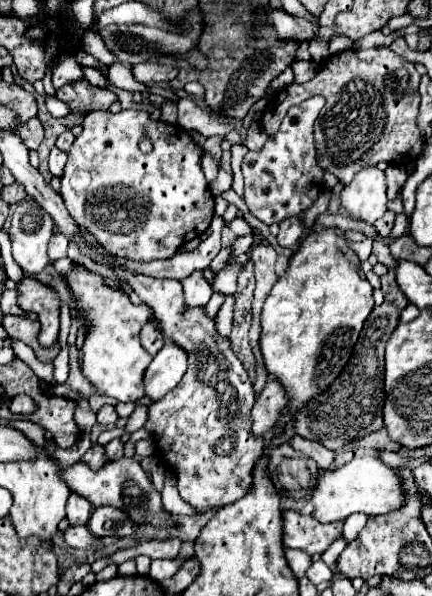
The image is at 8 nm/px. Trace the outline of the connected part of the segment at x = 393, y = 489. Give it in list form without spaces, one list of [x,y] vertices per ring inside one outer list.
[[[364,455],[364,457],[352,459],[338,471],[324,473],[320,477],[318,487],[312,493],[312,505],[316,507],[314,519],[318,519],[320,523],[332,523],[332,521],[344,521],[348,515],[358,511],[366,515],[390,513],[404,505],[406,495],[408,493],[402,487],[402,475],[396,469],[388,467],[376,455]]]

